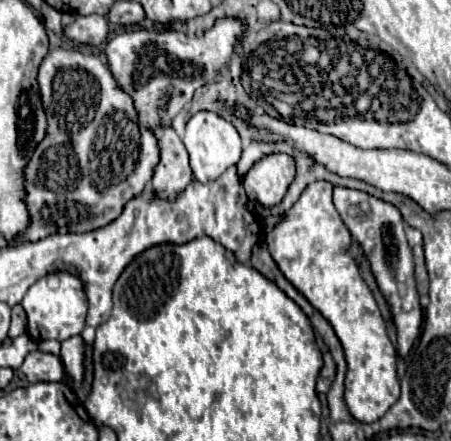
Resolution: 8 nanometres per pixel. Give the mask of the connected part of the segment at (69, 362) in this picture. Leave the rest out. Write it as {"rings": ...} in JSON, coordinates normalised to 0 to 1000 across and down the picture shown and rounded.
{"rings":[[[169,760],[169,764],[155,764],[137,778],[137,800],[133,800],[133,814],[142,823],[142,841],[169,864],[177,868],[182,864],[182,850],[186,850],[186,832],[182,832],[182,814],[186,814],[186,791],[182,791],[182,764]]]}

